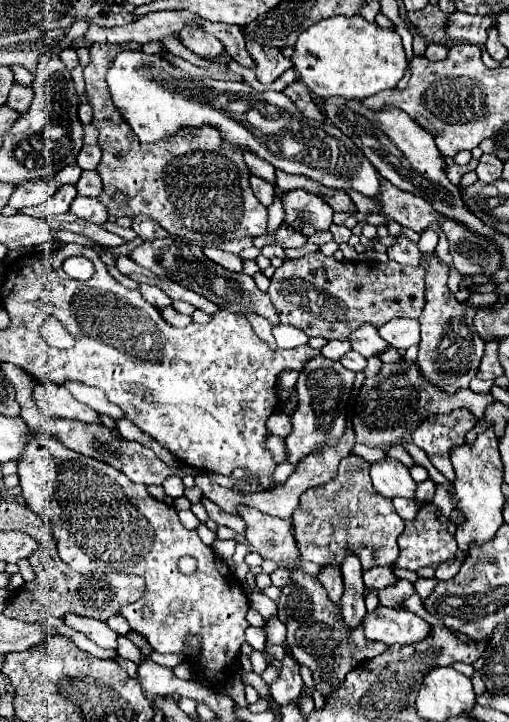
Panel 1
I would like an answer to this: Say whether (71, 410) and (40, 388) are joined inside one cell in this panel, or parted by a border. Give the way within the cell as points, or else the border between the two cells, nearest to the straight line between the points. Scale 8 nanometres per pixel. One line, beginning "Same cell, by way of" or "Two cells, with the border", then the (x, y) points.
Same cell, by way of (46, 397)

